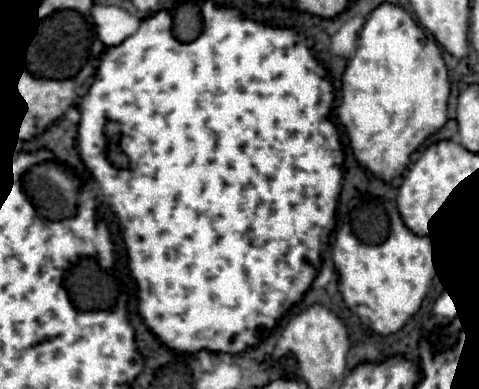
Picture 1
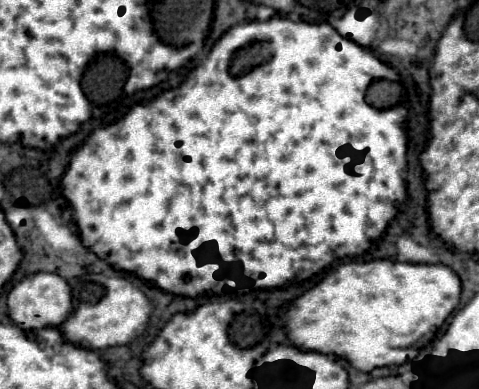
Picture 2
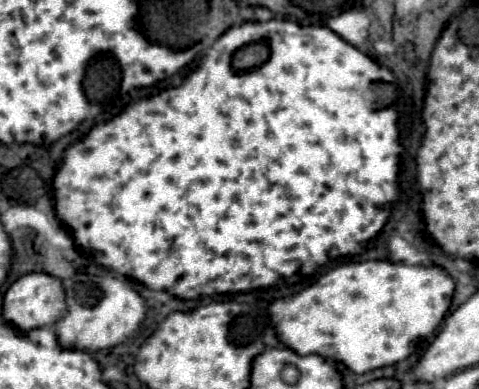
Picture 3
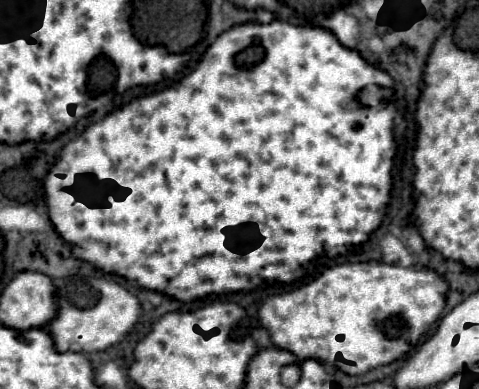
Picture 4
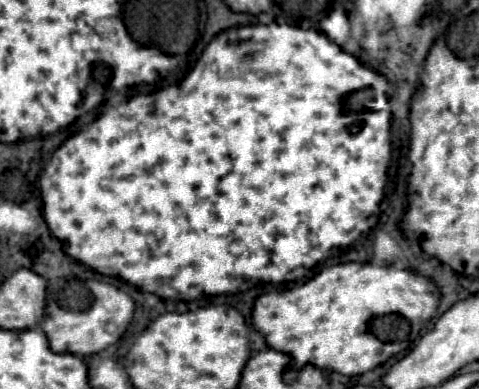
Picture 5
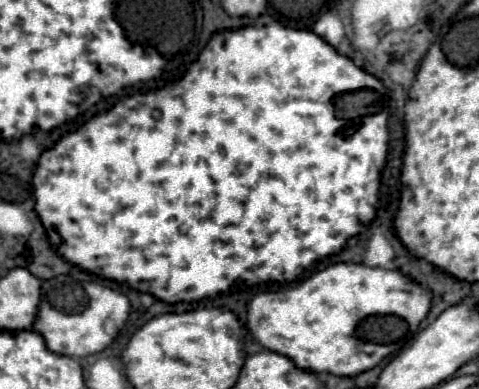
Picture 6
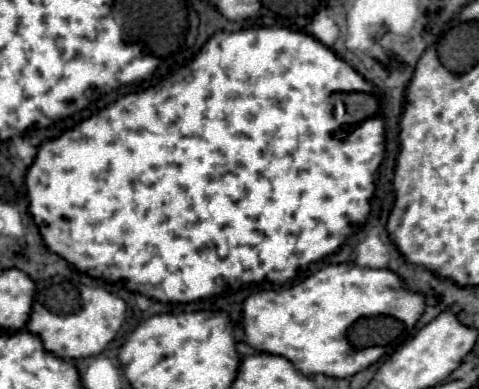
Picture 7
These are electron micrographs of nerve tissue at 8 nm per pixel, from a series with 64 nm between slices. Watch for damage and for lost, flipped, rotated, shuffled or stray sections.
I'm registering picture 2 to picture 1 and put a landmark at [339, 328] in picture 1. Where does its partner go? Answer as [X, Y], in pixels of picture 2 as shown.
[142, 329]

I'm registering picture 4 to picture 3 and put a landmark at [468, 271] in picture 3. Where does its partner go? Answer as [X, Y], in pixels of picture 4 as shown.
[468, 271]

